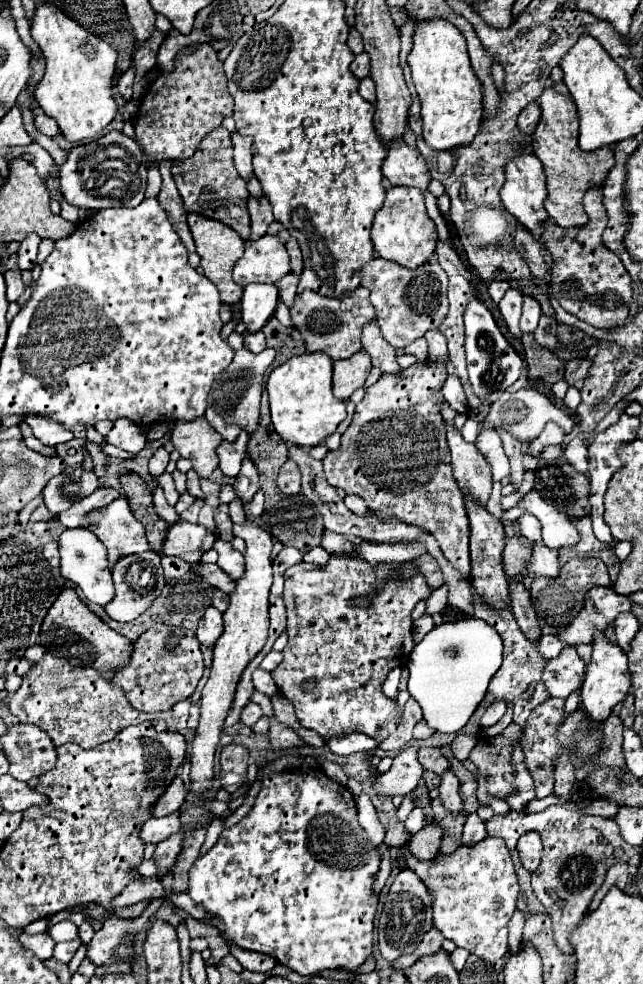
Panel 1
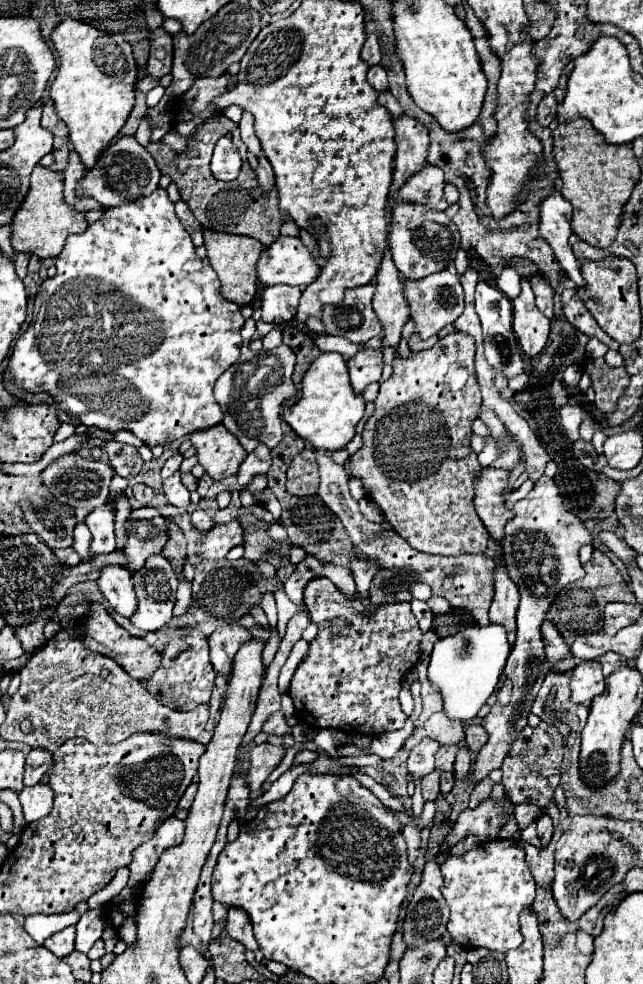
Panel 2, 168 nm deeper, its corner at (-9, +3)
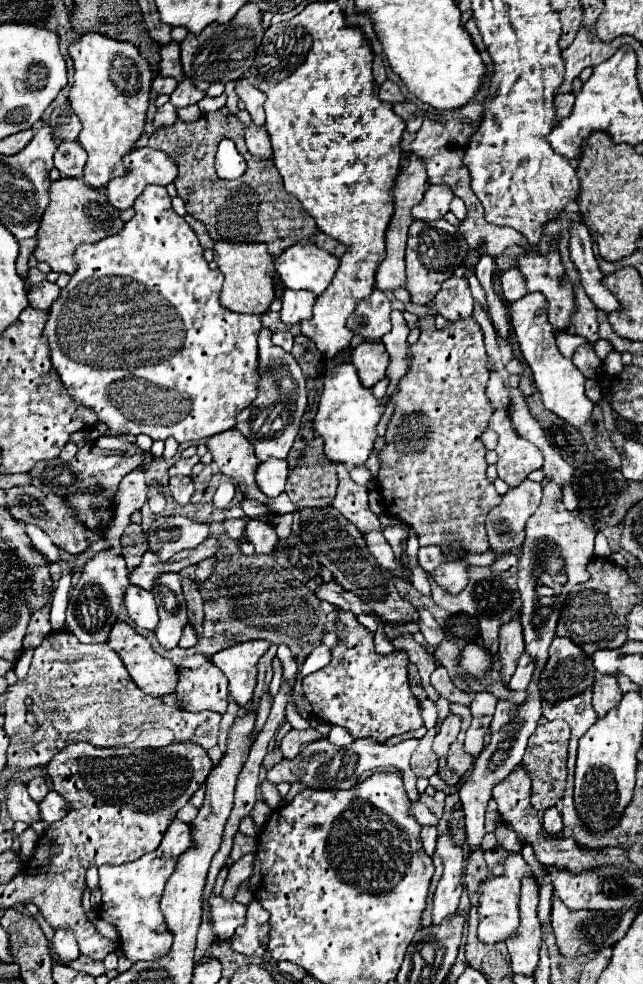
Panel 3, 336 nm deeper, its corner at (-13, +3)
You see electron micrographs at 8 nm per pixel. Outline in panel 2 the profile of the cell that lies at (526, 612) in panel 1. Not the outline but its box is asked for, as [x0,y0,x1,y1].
[542,620,578,672]

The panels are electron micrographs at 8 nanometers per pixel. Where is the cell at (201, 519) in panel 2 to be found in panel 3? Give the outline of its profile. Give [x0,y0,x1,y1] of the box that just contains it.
[224,520,246,540]

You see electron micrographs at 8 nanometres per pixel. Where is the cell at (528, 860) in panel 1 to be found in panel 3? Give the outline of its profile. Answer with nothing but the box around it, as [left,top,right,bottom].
[542,808,562,836]

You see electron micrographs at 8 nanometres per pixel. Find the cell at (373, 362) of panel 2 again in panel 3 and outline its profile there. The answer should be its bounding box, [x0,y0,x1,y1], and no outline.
[352,340,388,388]

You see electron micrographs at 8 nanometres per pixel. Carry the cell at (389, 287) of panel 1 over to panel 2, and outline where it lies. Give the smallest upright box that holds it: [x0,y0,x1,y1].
[400,270,464,340]

